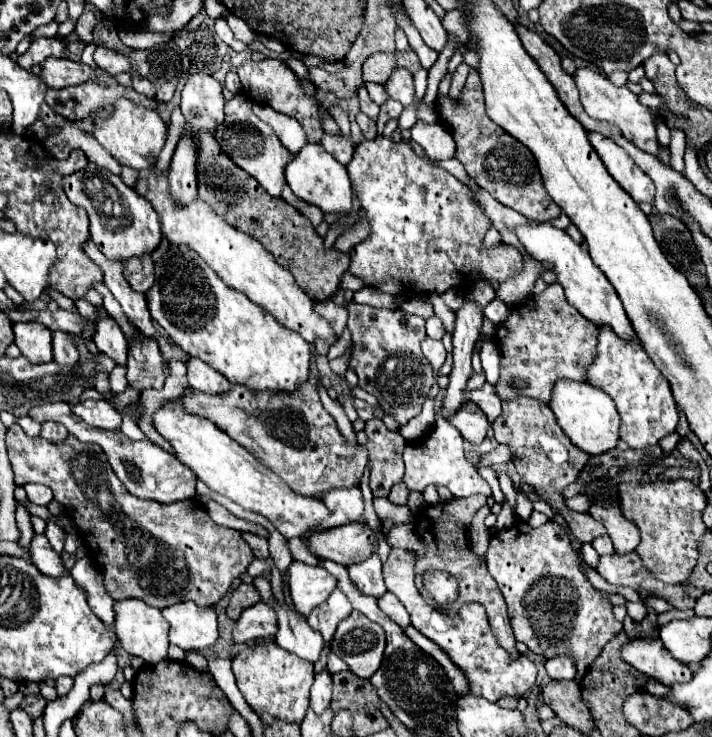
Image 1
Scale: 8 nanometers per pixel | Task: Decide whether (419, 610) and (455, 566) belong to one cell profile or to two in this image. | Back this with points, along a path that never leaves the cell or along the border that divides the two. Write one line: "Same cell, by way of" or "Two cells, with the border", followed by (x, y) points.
Two cells, with the border (417, 555), (415, 584), (421, 596), (425, 598), (425, 601), (430, 606), (437, 609), (441, 608)

